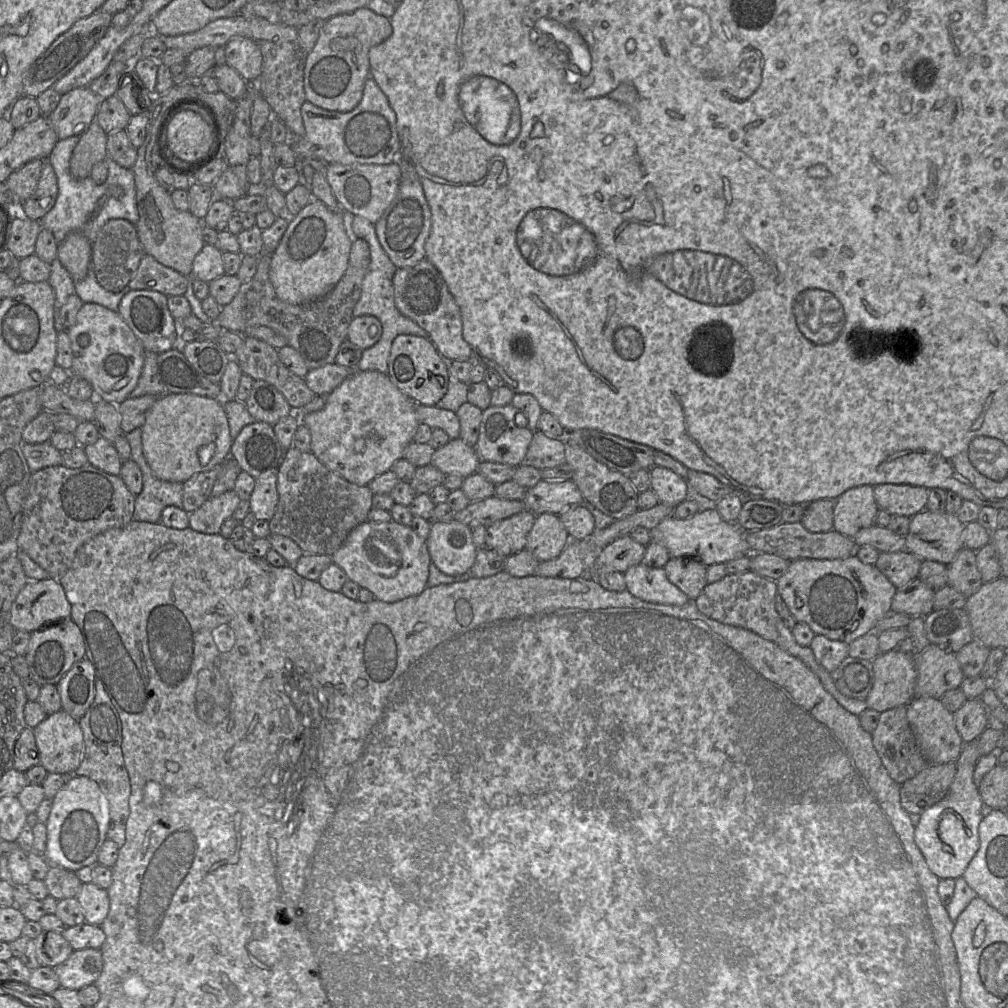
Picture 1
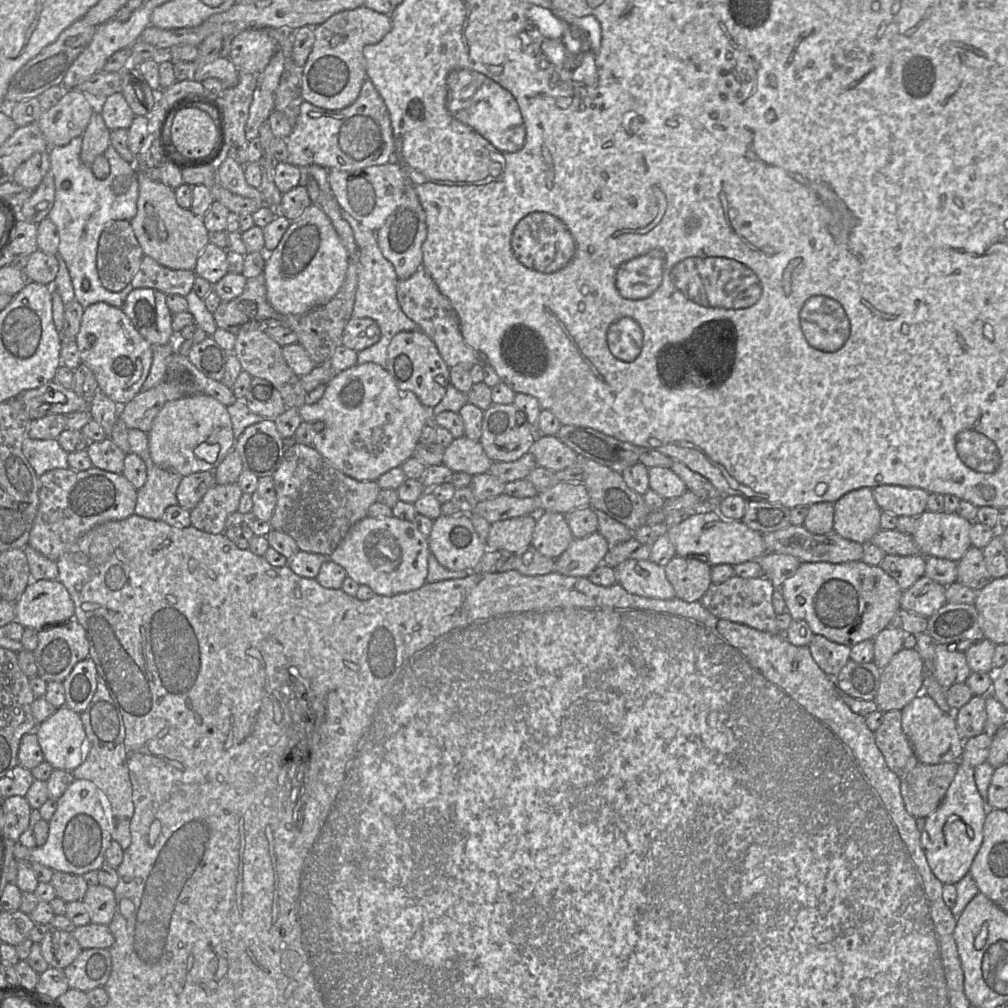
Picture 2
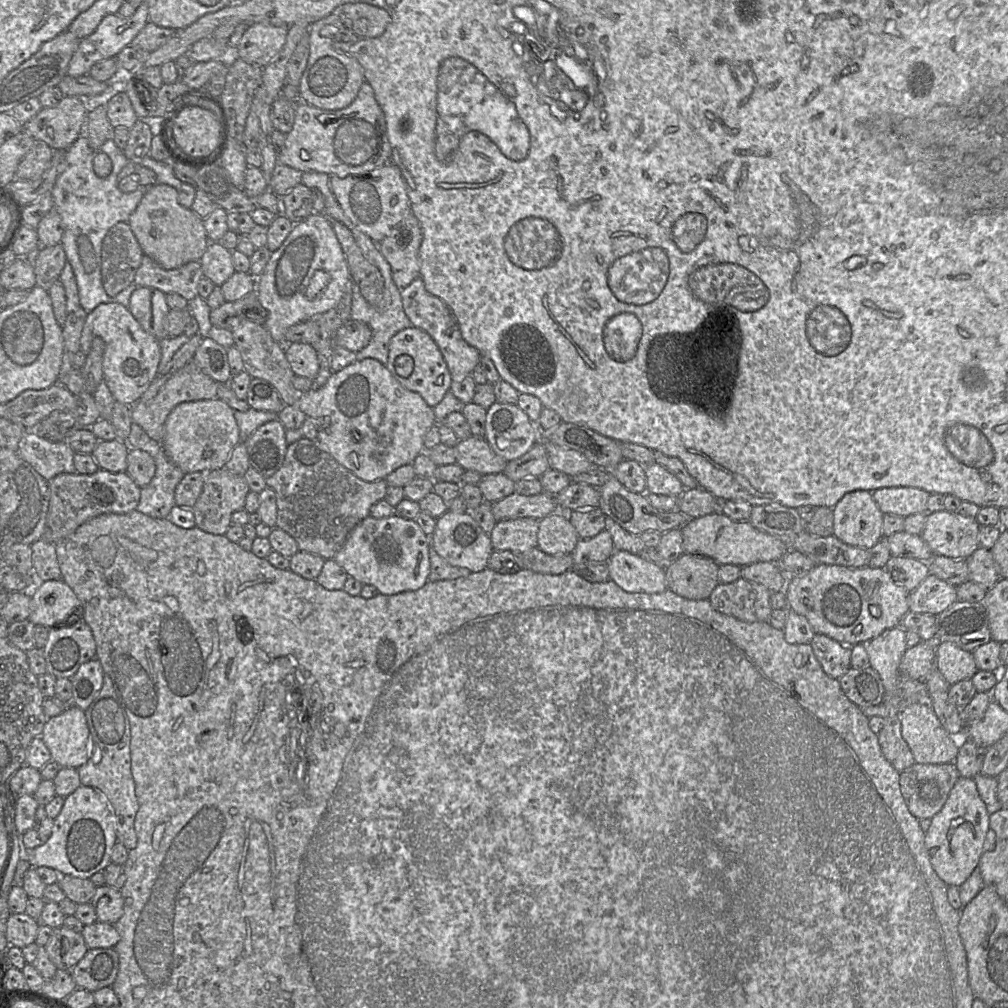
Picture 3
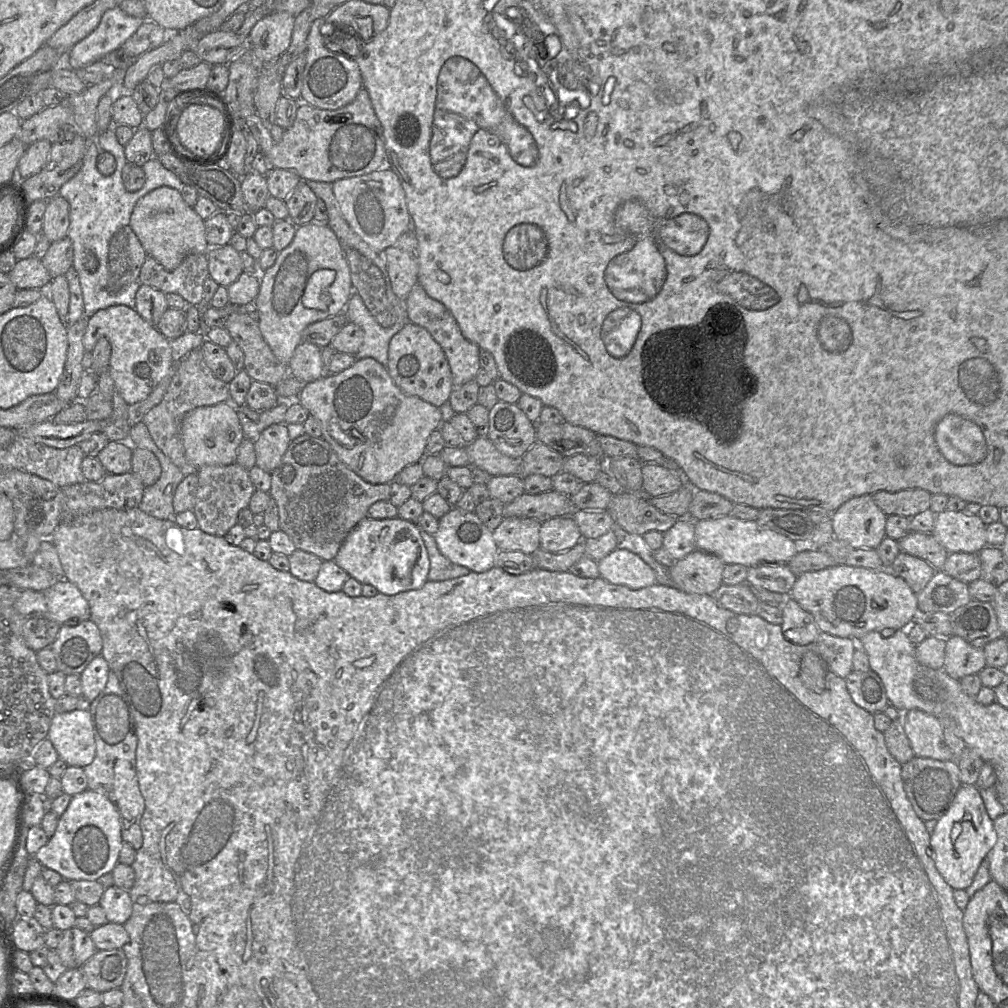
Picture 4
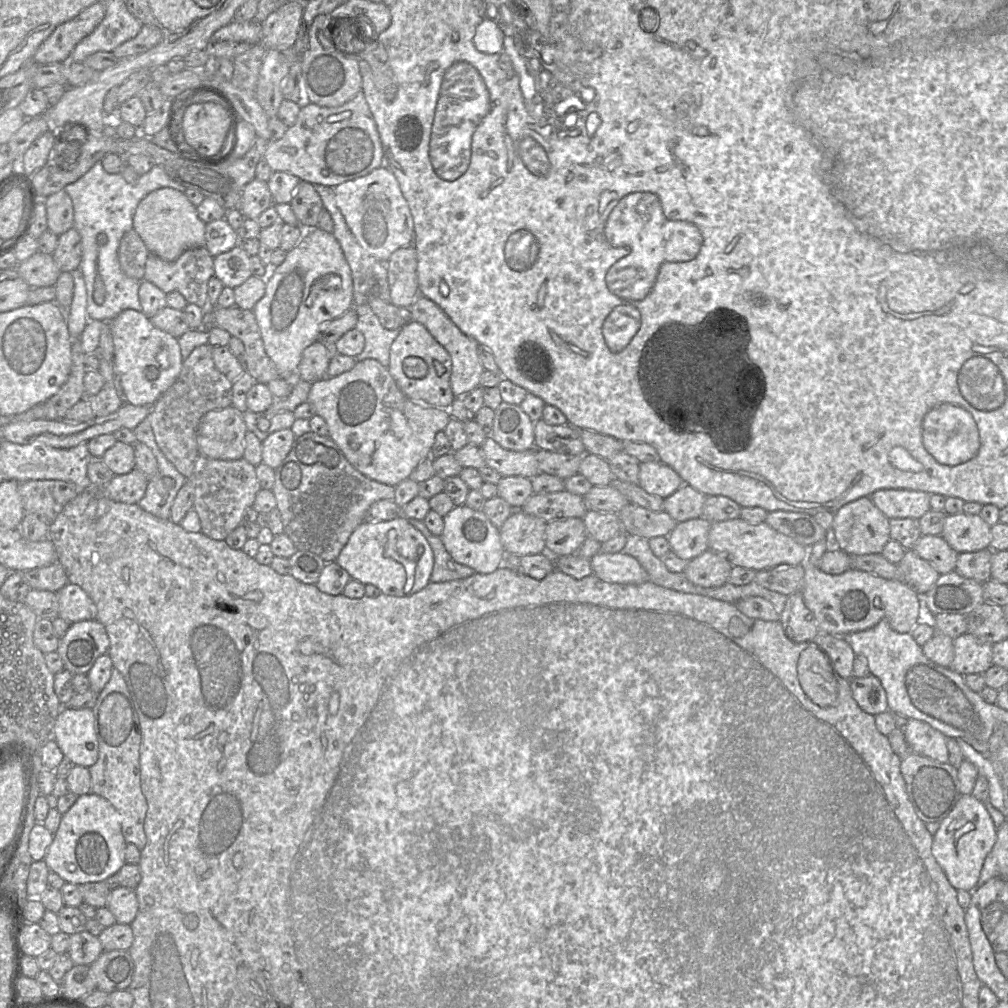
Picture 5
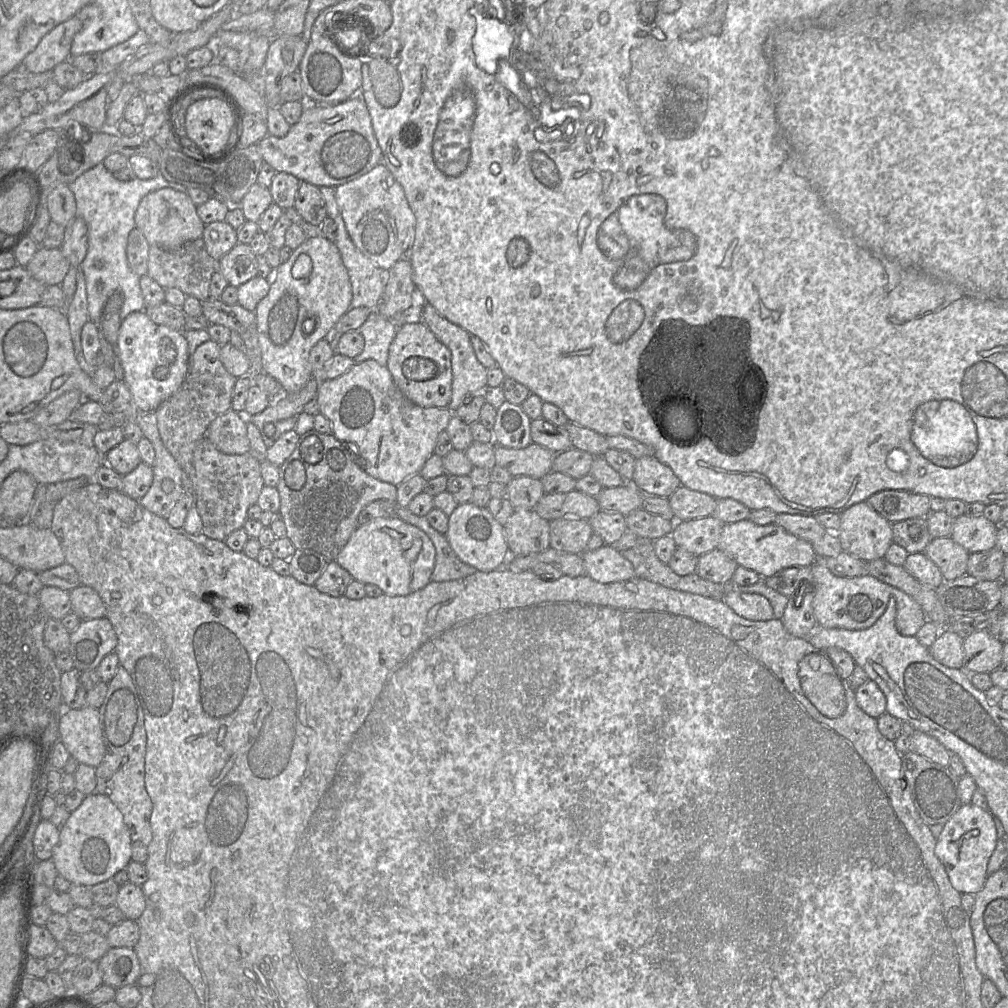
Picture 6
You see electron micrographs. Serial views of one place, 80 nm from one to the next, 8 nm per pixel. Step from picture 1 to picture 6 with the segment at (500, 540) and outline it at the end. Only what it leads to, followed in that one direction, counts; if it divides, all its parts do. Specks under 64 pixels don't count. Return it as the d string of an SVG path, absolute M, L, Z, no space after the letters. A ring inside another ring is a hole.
M515 508L504 535L511 556L540 553L550 547L550 522L533 509Z

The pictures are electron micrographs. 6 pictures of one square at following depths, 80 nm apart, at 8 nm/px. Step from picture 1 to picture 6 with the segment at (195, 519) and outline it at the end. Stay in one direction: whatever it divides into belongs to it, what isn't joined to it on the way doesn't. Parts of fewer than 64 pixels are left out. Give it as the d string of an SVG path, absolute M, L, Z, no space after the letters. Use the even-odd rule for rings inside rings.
M204 437L197 442L193 463L194 506L202 520L202 533L209 538L224 541L233 531L243 528L249 507L257 503L265 486L260 462L250 453L222 453Z

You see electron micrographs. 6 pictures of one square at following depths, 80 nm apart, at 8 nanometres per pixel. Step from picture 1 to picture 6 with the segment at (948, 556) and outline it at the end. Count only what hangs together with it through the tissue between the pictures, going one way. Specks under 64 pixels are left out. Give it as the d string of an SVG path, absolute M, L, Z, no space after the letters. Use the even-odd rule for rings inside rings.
M961 515L954 519L951 538L969 554L996 548L998 525L984 515Z

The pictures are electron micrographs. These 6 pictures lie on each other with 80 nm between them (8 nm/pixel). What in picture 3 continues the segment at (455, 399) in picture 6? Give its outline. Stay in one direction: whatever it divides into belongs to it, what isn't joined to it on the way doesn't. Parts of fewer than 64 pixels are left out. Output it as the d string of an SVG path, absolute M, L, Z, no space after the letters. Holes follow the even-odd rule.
M417 277L402 289L400 295L404 312L413 326L427 332L439 347L452 381L461 381L466 376L472 375L474 368L479 364L480 352L464 340L457 319L450 308L426 290L421 277Z

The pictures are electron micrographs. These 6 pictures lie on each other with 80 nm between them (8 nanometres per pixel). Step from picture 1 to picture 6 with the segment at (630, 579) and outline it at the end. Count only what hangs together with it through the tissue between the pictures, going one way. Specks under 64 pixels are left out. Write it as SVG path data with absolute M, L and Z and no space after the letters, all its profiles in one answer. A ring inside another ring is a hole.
M604 545L582 554L585 575L601 583L626 581L635 577L632 563L613 548Z

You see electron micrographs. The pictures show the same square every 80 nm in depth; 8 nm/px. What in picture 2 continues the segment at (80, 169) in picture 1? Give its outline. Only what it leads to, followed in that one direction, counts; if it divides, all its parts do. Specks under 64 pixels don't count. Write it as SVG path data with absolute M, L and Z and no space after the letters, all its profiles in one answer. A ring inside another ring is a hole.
M96 106L90 121L82 134L82 147L80 159L82 163L91 166L96 157L104 154L110 145L110 132L104 119Z

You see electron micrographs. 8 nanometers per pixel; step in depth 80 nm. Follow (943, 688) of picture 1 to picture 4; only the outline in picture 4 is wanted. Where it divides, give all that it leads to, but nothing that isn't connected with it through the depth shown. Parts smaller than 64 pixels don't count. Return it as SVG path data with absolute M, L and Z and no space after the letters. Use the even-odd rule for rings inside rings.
M958 636L946 639L943 670L952 678L960 680L967 675L978 674L986 667L982 648L976 648Z

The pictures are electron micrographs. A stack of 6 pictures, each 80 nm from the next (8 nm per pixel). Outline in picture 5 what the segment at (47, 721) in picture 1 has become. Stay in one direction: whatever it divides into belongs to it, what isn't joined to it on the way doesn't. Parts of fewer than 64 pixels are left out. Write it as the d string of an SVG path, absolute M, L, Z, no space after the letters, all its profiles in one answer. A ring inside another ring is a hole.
M63 707L56 718L52 739L74 765L89 768L98 760L99 743L92 709Z

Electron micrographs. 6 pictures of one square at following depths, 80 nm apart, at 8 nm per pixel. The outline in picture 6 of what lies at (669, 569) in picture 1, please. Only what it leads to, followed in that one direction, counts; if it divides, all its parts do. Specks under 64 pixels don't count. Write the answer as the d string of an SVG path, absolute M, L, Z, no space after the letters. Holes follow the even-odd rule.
M715 549L698 557L695 573L712 583L727 583L732 582L737 567L732 557Z

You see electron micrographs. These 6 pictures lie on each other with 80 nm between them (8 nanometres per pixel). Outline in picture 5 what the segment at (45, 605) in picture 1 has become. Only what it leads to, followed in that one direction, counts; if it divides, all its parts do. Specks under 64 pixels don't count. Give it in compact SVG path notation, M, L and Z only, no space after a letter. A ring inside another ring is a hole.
M68 583L56 592L58 617L69 623L97 619L97 607L78 585Z

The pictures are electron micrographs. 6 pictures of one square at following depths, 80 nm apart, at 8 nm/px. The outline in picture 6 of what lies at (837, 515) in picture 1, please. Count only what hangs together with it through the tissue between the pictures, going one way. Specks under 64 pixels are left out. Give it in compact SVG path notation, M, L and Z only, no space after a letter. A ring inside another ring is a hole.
M867 501L856 503L840 514L841 524L835 533L842 551L864 562L882 559L893 543L891 523Z

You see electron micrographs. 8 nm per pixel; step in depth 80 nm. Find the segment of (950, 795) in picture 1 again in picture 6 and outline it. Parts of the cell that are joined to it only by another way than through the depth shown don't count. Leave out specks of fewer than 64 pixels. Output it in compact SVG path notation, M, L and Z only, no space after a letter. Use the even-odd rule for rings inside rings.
M972 803L962 804L944 824L937 838L935 853L944 865L952 886L959 893L976 894L982 890L988 877L988 862L998 839L992 813Z

